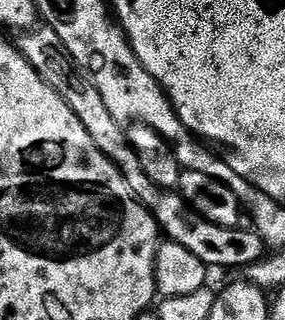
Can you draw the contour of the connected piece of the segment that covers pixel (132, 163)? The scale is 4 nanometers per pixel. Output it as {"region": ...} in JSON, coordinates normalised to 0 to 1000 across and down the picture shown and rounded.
{"region":[[[168,78],[123,81],[116,91],[91,91],[67,122],[56,122],[56,144],[77,175],[126,216],[126,228],[154,256],[281,366],[281,391],[309,403],[309,416],[337,453],[361,478],[382,488],[421,531],[428,550],[449,566],[449,584],[463,603],[516,653],[533,666],[540,688],[554,694],[558,725],[593,756],[618,766],[646,766],[646,778],[663,778],[684,803],[702,803],[702,816],[723,822],[726,838],[751,834],[839,834],[860,841],[905,822],[937,794],[933,756],[919,750],[902,722],[867,716],[860,706],[789,709],[786,703],[744,703],[702,666],[688,666],[681,650],[656,634],[653,619],[621,594],[596,594],[547,578],[505,541],[505,525],[491,516],[491,491],[470,472],[470,459],[453,441],[446,400],[393,366],[379,341],[379,325],[365,319],[365,303],[351,303],[351,278],[316,247],[316,238],[263,197],[260,181],[232,159],[225,128],[211,128],[211,103]]]}

